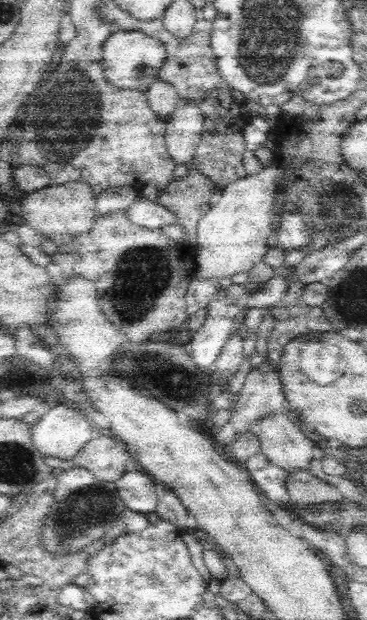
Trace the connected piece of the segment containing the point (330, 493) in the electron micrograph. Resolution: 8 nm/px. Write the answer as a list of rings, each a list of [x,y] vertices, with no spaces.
[[[310,471],[286,472],[286,475],[290,500],[298,509],[346,501],[338,489],[320,480]]]

